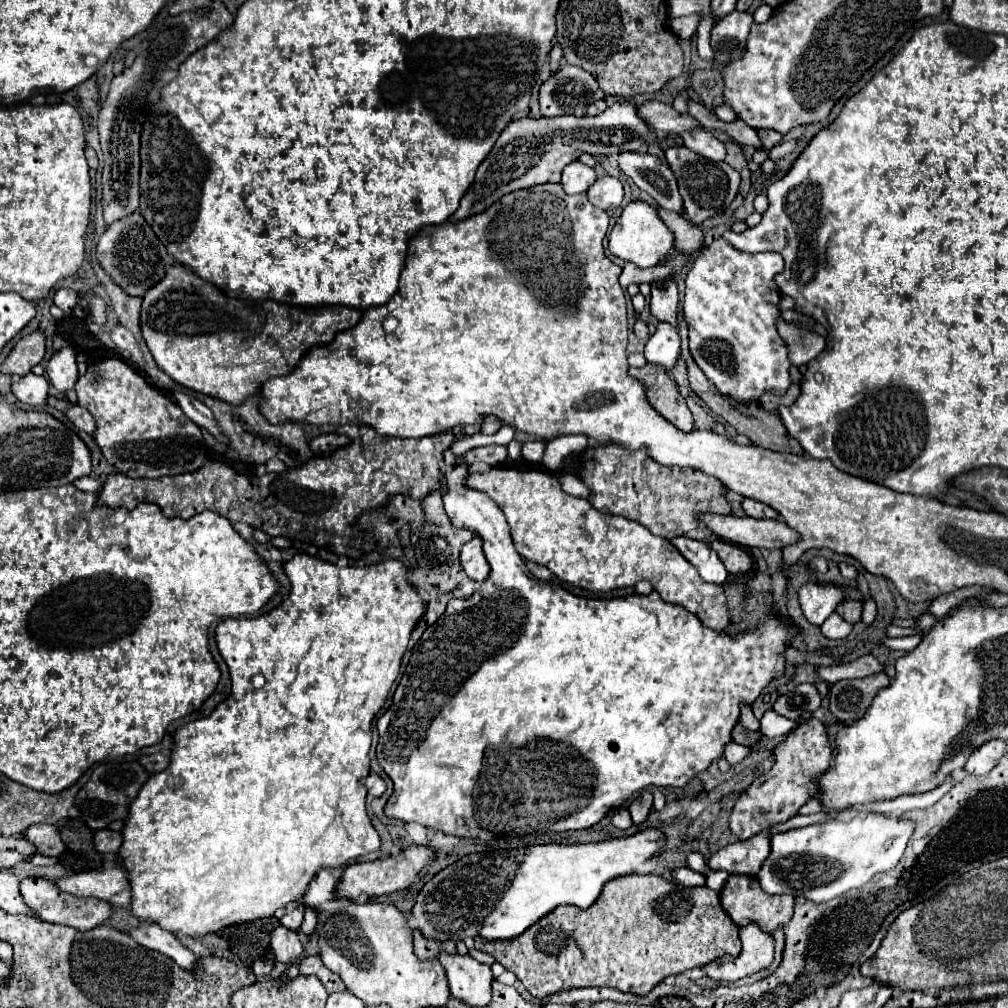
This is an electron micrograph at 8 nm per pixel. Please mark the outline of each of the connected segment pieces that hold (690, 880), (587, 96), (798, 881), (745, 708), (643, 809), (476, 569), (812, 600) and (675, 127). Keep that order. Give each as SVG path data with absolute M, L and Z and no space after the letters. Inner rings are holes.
M676 868L670 872L670 880L676 886L704 886L706 884L706 876L702 876L700 872L690 872L688 868Z
M562 64L540 84L538 104L542 116L584 116L594 100L608 96L610 94L600 90L596 78L590 72L580 66Z
M858 814L848 822L828 820L804 828L772 834L772 852L764 860L756 880L760 888L770 894L802 896L810 902L830 900L830 858L834 858L834 898L860 888L872 880L874 874L896 868L904 854L906 842L914 830L910 820L894 820L880 814Z
M742 704L742 716L740 716L740 722L748 728L748 730L758 730L760 722L758 718L752 714L752 708L748 704Z
M642 792L638 798L634 798L628 806L630 814L632 814L632 820L634 822L644 822L648 812L652 808L652 794L650 792Z
M478 536L462 546L460 566L470 576L470 580L474 580L474 582L486 580L488 564L486 564L486 558L484 558L484 552L482 552L482 540L478 540Z
M804 584L798 592L802 612L806 620L814 626L820 626L834 610L836 606L844 600L844 594L836 586L822 586L822 584Z
M646 100L638 106L638 116L660 134L682 134L688 128L698 128L698 120L690 114L678 114L672 106L658 100Z

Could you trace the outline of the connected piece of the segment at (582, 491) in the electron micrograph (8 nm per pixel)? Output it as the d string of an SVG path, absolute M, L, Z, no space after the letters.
M572 474L560 476L560 486L566 494L574 494L574 496L582 496L582 498L588 498L588 494L590 494L590 490L584 486L584 482Z

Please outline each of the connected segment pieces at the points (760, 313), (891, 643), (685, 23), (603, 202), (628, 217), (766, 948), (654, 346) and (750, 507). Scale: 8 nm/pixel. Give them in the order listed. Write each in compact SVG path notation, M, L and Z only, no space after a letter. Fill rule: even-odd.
M716 238L710 246L704 246L698 254L698 258L694 260L692 268L688 270L686 274L686 292L684 292L684 302L682 302L682 312L684 312L684 318L688 322L688 332L690 332L690 354L694 358L694 362L702 368L702 372L716 384L716 388L722 392L722 394L730 394L736 402L750 402L750 400L758 400L764 392L772 392L772 394L782 394L786 392L786 388L790 386L790 362L788 362L788 350L784 348L784 342L782 338L778 336L776 332L776 316L780 314L780 308L778 308L778 300L780 300L780 290L774 282L774 276L778 272L782 272L784 268L784 260L778 252L758 252L758 254L750 254L750 252L738 252L736 248L730 246L730 242L726 242L724 238Z
M924 630L921 633L901 638L883 638L879 643L882 646L886 646L890 650L904 650L911 651L913 650L922 640L923 636L928 632Z
M690 14L690 16L680 16L680 18L672 18L670 20L670 26L672 26L672 32L682 38L682 40L688 40L694 32L696 32L696 26L700 22L700 16L696 14Z
M604 176L604 178L596 180L592 184L592 188L588 190L588 200L602 210L618 208L622 204L622 198L624 198L622 182L614 176Z
M634 200L624 208L622 216L614 224L608 238L610 254L624 262L636 264L638 268L652 268L672 250L672 246L674 246L674 234L666 228L666 224L662 224L662 220L656 214L656 208L642 200Z
M748 924L740 928L740 940L742 940L742 952L736 958L724 956L722 960L714 960L702 968L710 980L736 982L772 964L774 940L770 934L762 932L756 924Z
M660 322L654 336L648 340L648 344L644 348L644 358L650 364L672 370L678 356L680 356L680 340L678 340L676 328Z
M748 498L742 500L742 508L744 508L746 516L750 516L750 518L770 518L770 520L780 518L770 506L764 506L762 502L754 502L754 500L748 500Z

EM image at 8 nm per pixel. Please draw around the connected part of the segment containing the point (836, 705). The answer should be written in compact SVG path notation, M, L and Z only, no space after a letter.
M884 672L870 674L866 678L838 680L830 688L830 712L842 724L852 724L858 716L864 716L870 700L886 684L890 684L890 680Z

